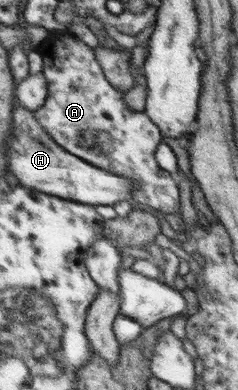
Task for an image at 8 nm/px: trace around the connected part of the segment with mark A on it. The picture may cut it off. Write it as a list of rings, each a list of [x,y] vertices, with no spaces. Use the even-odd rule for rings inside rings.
[[[55,30],[49,32],[49,37],[38,48],[43,56],[43,72],[49,83],[48,101],[35,112],[40,124],[62,145],[76,157],[83,157],[85,162],[109,170],[132,181],[134,185],[134,201],[149,205],[154,209],[168,214],[176,214],[179,209],[177,187],[171,181],[169,173],[159,166],[155,153],[163,142],[162,129],[147,115],[145,111],[133,111],[127,105],[124,93],[115,89],[107,79],[106,73],[99,64],[95,49],[85,45],[83,41],[69,33],[61,34]]]

